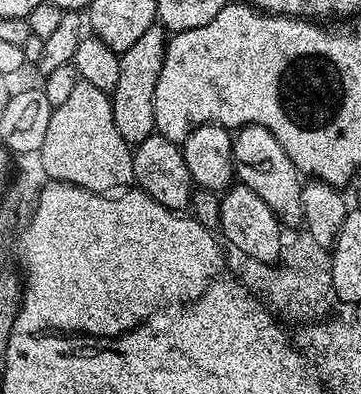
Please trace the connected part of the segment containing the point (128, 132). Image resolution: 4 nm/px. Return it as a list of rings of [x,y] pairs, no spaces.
[[[155,25],[120,55],[120,81],[116,81],[116,89],[112,93],[112,121],[116,121],[116,130],[120,137],[131,145],[145,141],[155,134],[156,125],[156,81],[160,81],[160,69],[164,65],[164,53],[168,42],[165,27]]]

